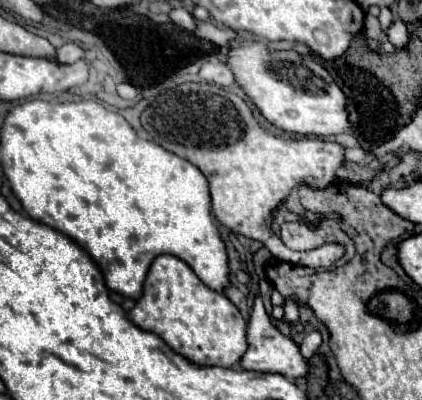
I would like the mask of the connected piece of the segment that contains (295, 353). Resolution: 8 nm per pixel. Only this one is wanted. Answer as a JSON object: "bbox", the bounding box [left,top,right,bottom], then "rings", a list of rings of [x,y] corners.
{"bbox":[240,296,308,380],"rings":[[[256,296],[254,298],[254,306],[250,312],[250,320],[248,320],[248,352],[240,358],[240,368],[244,370],[256,370],[256,372],[274,372],[274,374],[282,374],[288,380],[292,378],[300,378],[308,374],[308,364],[304,360],[304,356],[300,354],[300,348],[294,344],[292,338],[286,338],[278,332],[278,328],[270,322],[264,306],[262,306],[262,298]]]}

